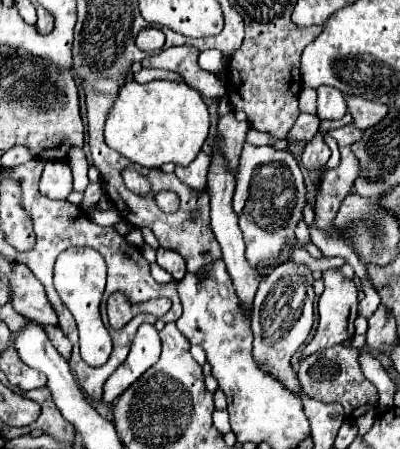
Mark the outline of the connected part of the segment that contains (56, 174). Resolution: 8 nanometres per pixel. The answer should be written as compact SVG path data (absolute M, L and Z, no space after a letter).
M47 161L39 191L49 199L67 199L67 195L73 191L73 177L67 161Z

